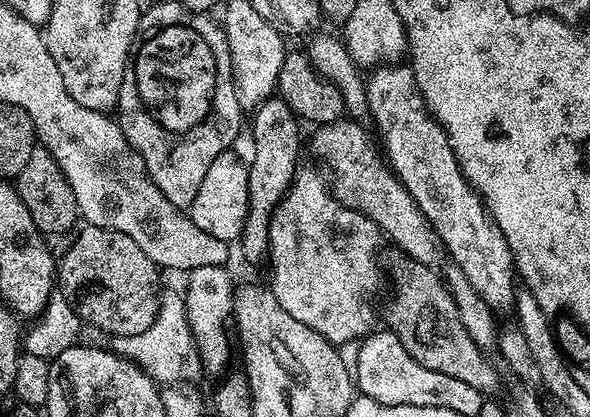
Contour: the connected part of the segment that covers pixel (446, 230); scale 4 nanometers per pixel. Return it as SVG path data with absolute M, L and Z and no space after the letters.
M384 64L372 69L370 74L366 79L367 109L370 121L375 121L376 132L383 137L381 150L385 155L386 163L397 175L401 185L407 189L409 196L413 196L413 200L427 217L428 224L439 235L442 249L449 255L453 265L461 268L461 272L465 272L465 280L473 284L477 296L481 296L481 300L485 300L485 304L491 307L492 311L510 311L514 307L517 293L515 257L511 255L505 236L491 219L491 214L484 206L479 193L468 184L467 177L461 172L459 161L449 144L446 132L441 128L441 124L437 124L435 117L427 111L427 105L417 88L417 80L410 65Z

